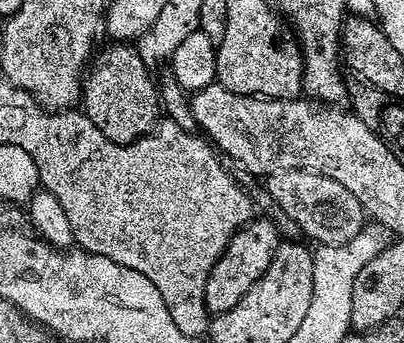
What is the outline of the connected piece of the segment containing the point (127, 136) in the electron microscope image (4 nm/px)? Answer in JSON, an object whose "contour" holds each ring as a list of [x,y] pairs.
{"contour":[[[112,46],[116,47],[106,48],[100,56],[97,54],[87,68],[82,83],[82,111],[110,141],[132,143],[157,126],[156,118],[162,115],[162,95],[158,83],[156,87],[152,80],[153,72],[144,63],[135,46]]]}

